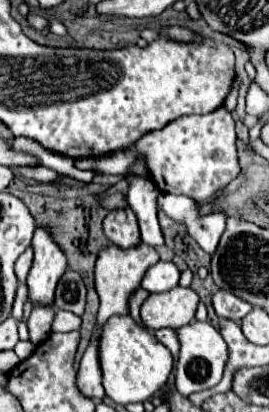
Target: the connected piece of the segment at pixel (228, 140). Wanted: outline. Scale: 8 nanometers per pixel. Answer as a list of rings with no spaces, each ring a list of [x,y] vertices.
[[[219,107],[209,115],[181,117],[163,127],[161,131],[151,131],[127,153],[123,151],[117,155],[103,155],[99,159],[75,159],[75,167],[97,169],[111,175],[125,175],[135,161],[135,153],[141,153],[147,159],[151,179],[161,193],[185,195],[195,201],[205,201],[213,197],[219,189],[229,185],[241,169],[237,161],[235,119],[229,111],[225,111],[225,107]]]

